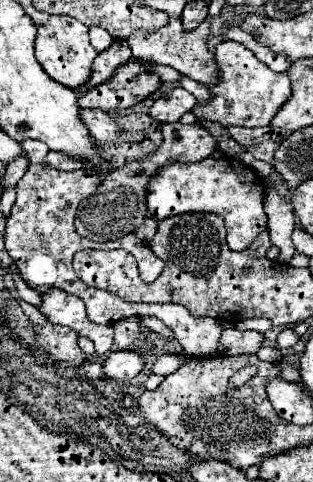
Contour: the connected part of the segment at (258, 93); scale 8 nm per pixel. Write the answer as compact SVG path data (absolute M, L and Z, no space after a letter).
M223 42L215 50L215 58L221 72L221 82L215 86L209 86L215 94L215 98L207 104L197 104L191 112L203 120L213 120L223 126L235 124L245 128L257 128L267 126L271 118L277 114L277 110L291 98L291 82L285 72L273 72L269 70L261 60L255 58L255 54L245 48L239 42Z

